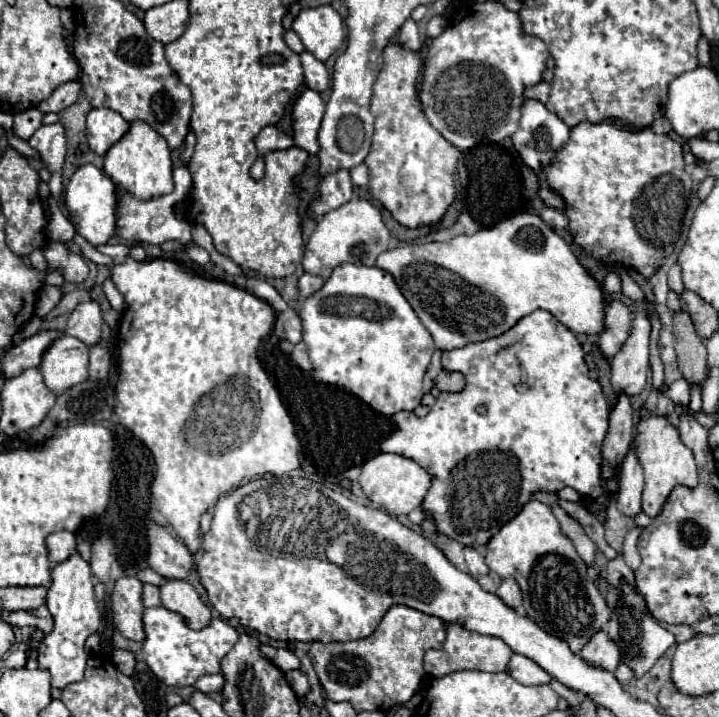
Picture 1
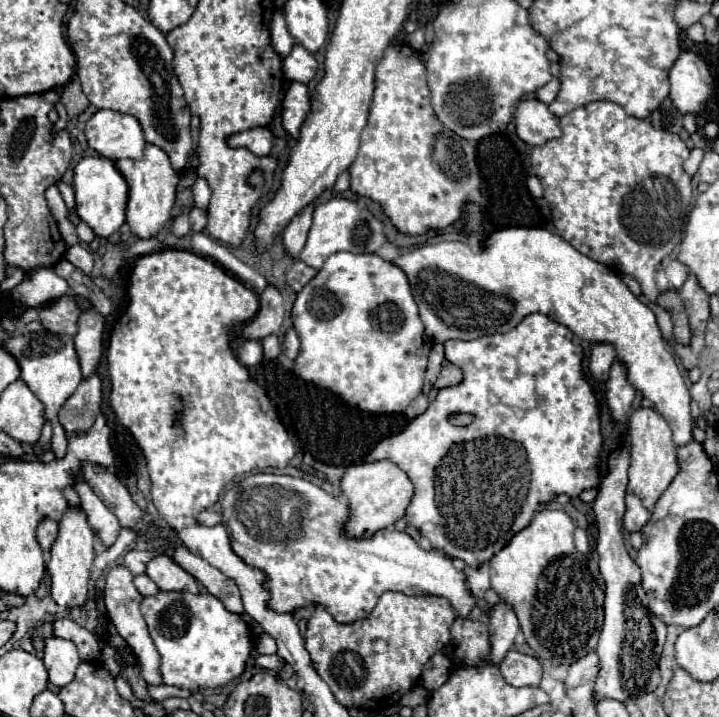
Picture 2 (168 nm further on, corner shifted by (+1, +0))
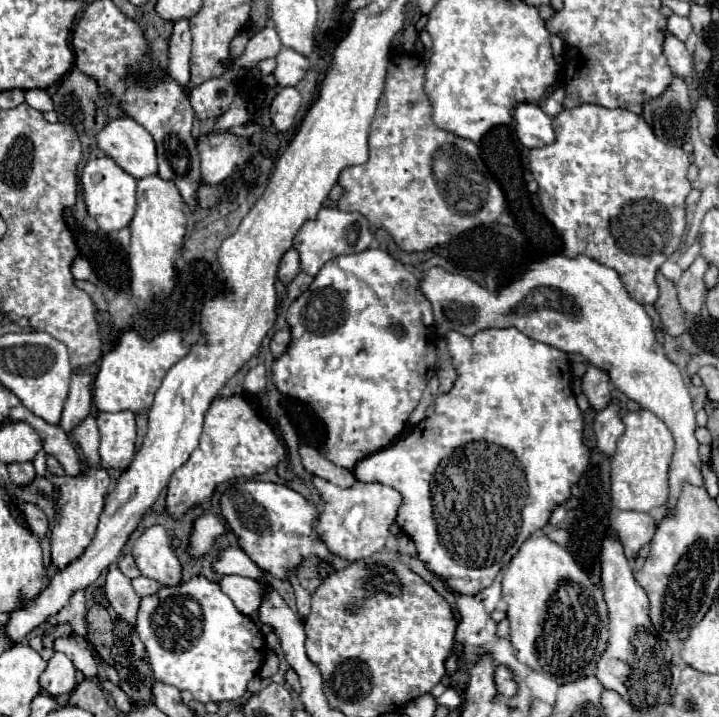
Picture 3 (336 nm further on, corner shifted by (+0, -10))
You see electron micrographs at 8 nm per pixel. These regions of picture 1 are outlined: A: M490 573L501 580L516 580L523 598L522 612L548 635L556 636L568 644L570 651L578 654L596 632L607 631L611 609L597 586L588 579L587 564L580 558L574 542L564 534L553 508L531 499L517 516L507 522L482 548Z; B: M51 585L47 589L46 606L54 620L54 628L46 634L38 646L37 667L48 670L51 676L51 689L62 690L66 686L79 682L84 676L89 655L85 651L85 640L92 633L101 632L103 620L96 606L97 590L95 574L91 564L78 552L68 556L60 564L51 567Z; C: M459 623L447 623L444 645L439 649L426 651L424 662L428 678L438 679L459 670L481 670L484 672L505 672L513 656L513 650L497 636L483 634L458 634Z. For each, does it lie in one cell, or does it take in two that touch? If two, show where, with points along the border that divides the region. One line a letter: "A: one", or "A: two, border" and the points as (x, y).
A: one
B: one
C: one

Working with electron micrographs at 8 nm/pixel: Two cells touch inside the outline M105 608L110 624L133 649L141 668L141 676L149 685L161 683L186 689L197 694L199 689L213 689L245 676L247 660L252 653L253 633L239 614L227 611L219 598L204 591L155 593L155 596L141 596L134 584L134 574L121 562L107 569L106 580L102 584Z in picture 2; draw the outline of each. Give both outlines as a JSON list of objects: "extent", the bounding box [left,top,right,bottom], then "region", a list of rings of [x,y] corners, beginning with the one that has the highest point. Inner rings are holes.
[{"extent":[102,562,162,685],"region":[[[121,562],[107,569],[106,580],[102,584],[105,608],[110,624],[117,629],[117,633],[124,638],[127,645],[133,649],[141,668],[141,676],[149,685],[160,685],[162,677],[160,673],[160,657],[156,646],[148,632],[148,626],[140,612],[140,604],[144,596],[141,596],[139,590],[134,584],[134,574],[122,565]]]},{"extent":[140,591,253,694],"region":[[[185,591],[155,593],[143,598],[140,612],[148,626],[148,632],[160,657],[162,683],[186,689],[197,694],[199,689],[213,689],[245,676],[247,660],[252,653],[253,633],[239,614],[227,611],[219,598],[204,591],[190,593]]]}]

